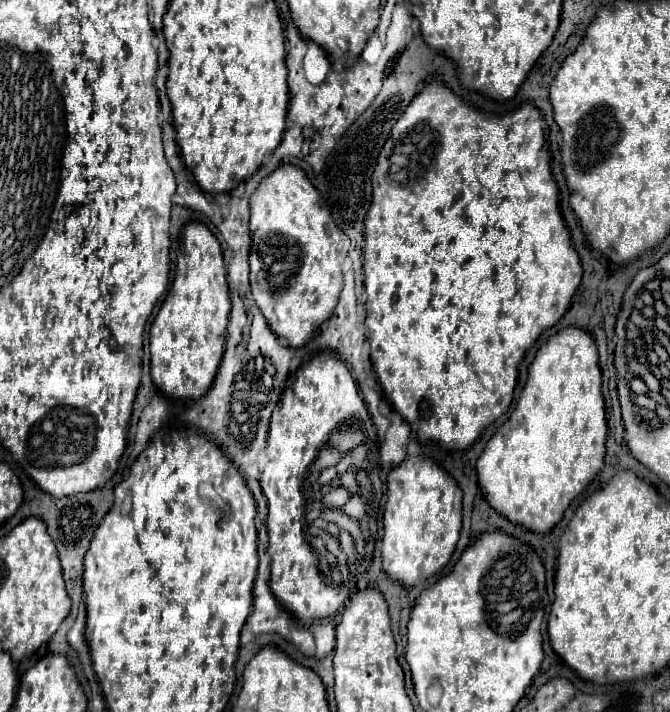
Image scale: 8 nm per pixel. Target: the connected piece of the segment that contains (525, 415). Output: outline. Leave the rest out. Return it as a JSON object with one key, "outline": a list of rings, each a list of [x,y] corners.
{"outline":[[[569,325],[539,347],[533,363],[529,365],[527,383],[519,395],[515,411],[487,441],[477,461],[479,485],[491,507],[495,507],[513,523],[519,523],[537,533],[545,533],[557,521],[561,521],[569,503],[603,467],[607,417],[601,385],[603,379],[599,369],[597,343],[589,331],[577,325]]]}

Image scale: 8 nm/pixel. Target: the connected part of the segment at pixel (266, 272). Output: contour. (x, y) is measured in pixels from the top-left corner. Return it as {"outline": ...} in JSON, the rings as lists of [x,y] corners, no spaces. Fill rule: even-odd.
{"outline":[[[283,163],[269,177],[265,177],[251,195],[251,287],[257,307],[265,315],[269,327],[279,337],[285,337],[291,347],[303,347],[315,331],[331,317],[341,287],[343,287],[343,263],[349,251],[349,237],[331,219],[327,203],[319,199],[317,189],[307,179],[305,171]]]}

